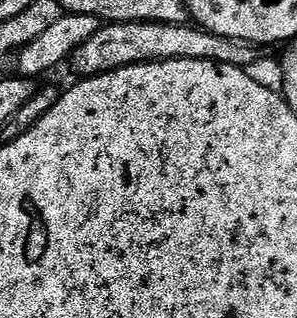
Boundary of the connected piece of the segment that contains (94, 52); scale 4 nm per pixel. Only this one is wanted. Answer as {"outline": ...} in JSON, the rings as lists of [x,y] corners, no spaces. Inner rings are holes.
{"outline":[[[109,23],[71,54],[69,67],[79,77],[107,77],[113,71],[134,69],[138,63],[198,61],[213,63],[223,69],[244,69],[253,65],[256,48],[249,43],[217,37],[187,23]]]}

